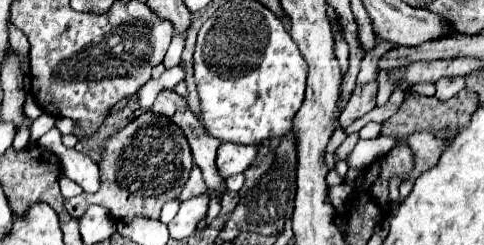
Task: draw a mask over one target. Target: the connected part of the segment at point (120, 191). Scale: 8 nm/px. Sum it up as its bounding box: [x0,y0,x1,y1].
[65,112,193,220]

